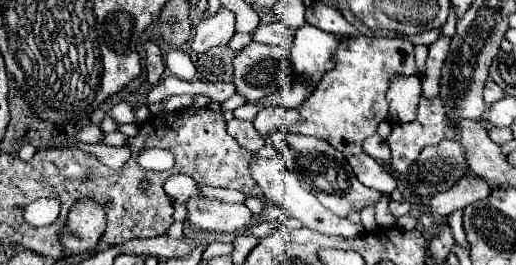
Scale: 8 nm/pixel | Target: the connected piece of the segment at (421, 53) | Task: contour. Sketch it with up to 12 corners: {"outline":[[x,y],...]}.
{"outline":[[415,45],[415,63],[419,79],[425,77],[427,47]]}

